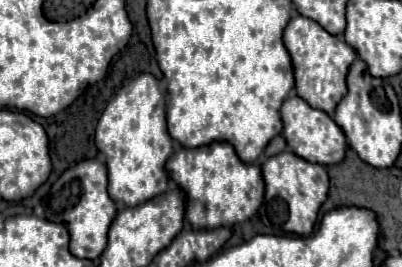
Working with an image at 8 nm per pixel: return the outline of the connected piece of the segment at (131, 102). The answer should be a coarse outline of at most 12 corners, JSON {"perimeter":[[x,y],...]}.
{"perimeter":[[141,74],[95,128],[109,196],[139,206],[169,188],[173,142],[157,80]]}

